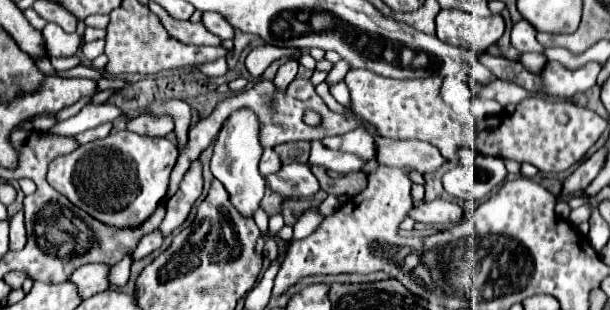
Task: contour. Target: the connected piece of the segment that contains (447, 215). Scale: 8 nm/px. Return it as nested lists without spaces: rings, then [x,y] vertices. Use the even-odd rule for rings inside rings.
[[[432,200],[432,202],[420,204],[418,208],[412,208],[408,216],[412,216],[416,222],[424,222],[424,224],[460,222],[462,220],[462,208],[456,202]]]

